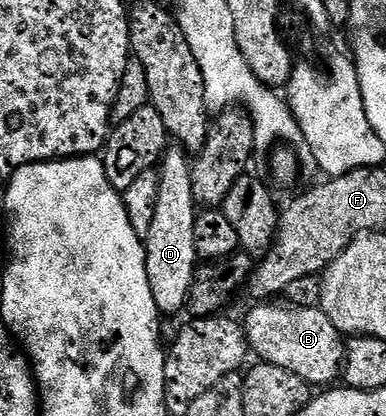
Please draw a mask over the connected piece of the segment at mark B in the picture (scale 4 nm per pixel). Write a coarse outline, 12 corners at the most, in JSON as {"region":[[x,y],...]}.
{"region":[[256,305],[251,352],[312,387],[346,361],[342,332],[320,309]]}

